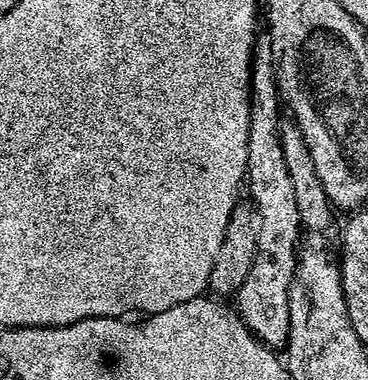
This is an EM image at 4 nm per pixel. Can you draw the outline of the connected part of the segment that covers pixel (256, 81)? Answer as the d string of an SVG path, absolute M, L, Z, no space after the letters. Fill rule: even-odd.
M261 32L253 41L253 68L249 72L249 131L245 169L247 194L249 190L255 207L257 255L251 264L251 272L247 272L247 280L243 280L237 289L235 309L246 328L270 348L284 347L289 340L289 290L297 271L299 243L303 235L299 208L295 208L291 175L287 172L283 157L282 121L283 103L281 93L277 91L273 45L268 33Z

